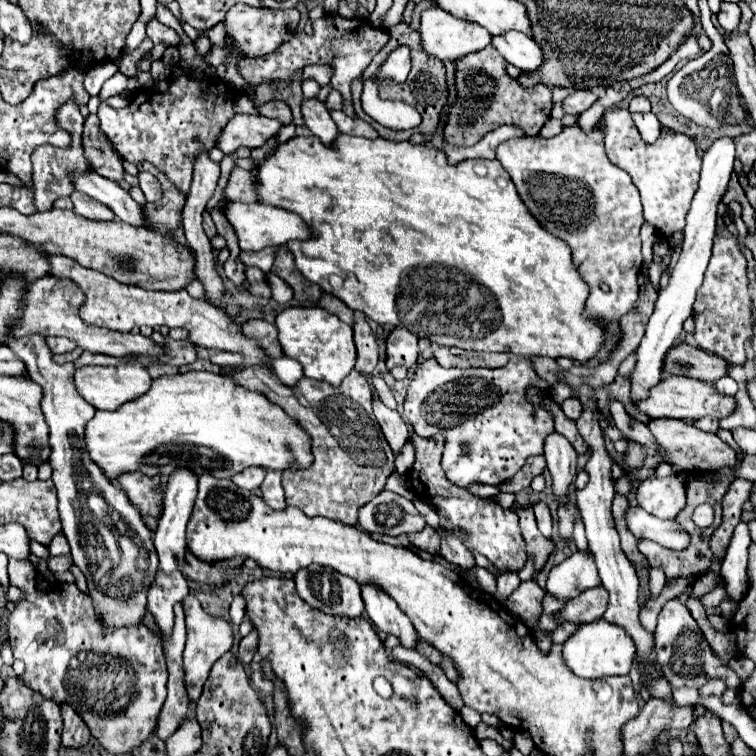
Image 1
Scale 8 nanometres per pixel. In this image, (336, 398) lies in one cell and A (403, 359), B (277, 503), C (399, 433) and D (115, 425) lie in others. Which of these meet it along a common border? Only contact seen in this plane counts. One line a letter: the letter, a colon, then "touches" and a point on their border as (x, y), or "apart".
A: apart
B: touches (283, 488)
C: touches (380, 427)
D: touches (283, 411)

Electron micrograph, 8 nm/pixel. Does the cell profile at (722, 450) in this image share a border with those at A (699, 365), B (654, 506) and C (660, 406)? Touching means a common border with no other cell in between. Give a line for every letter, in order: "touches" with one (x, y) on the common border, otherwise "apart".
A: apart
B: touches (681, 468)
C: touches (671, 418)

